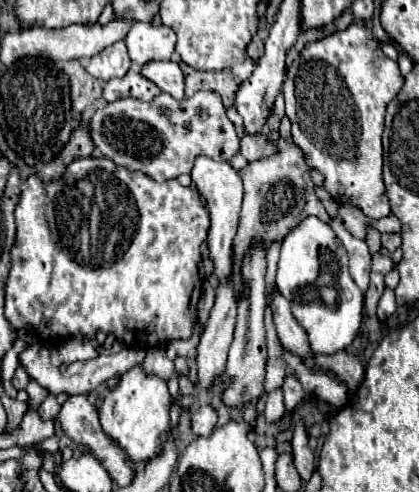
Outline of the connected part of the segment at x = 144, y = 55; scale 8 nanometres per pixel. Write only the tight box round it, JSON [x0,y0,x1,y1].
[124,22,176,66]

